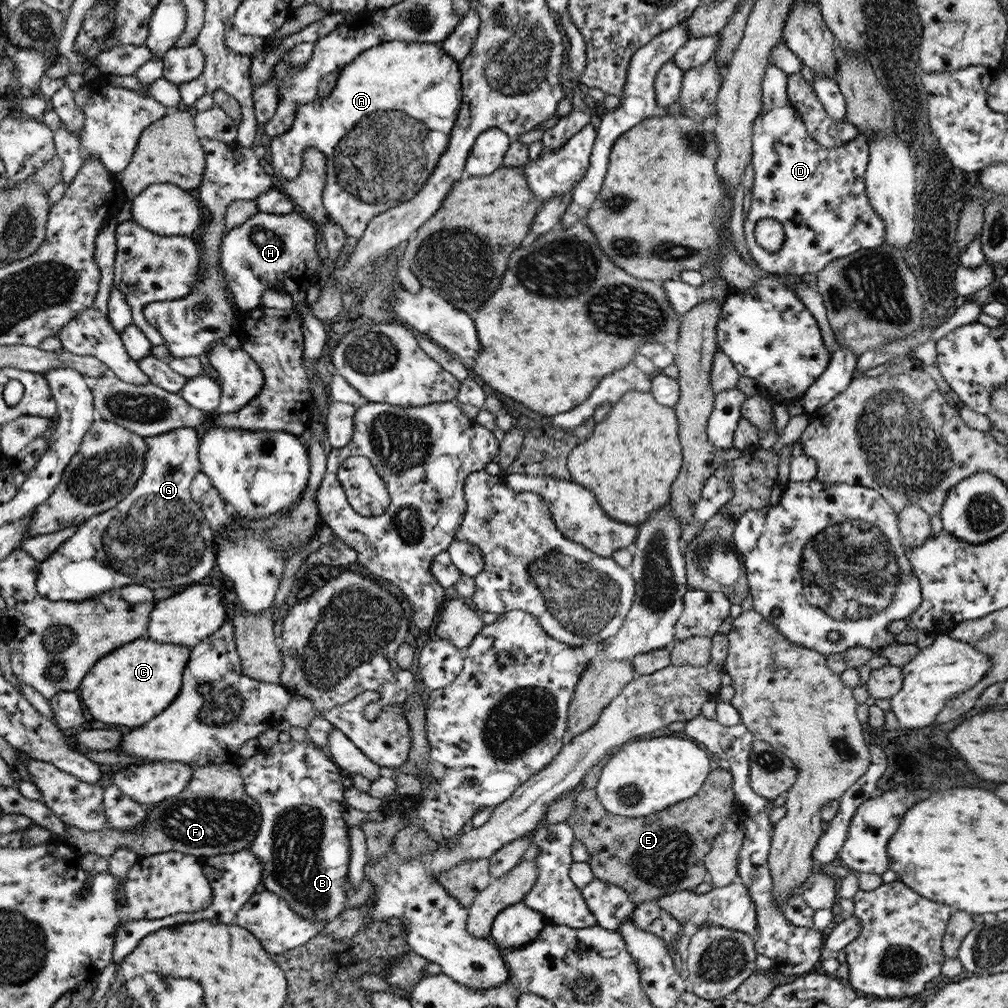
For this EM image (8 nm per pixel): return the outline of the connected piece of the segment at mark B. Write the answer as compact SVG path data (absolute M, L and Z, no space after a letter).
M276 742L265 754L257 753L256 755L245 759L242 765L238 765L239 772L243 776L243 783L246 785L246 791L259 802L262 809L263 822L260 823L259 834L256 835L255 841L249 846L249 852L255 854L256 857L262 861L262 887L263 890L274 892L276 895L283 897L287 900L287 904L299 913L301 916L309 920L320 920L325 922L325 925L332 919L338 917L342 913L342 904L346 902L346 876L348 876L348 858L350 858L350 842L348 842L348 826L346 822L342 822L344 818L344 784L342 784L342 776L340 770L334 766L334 761L330 762L328 756L318 750L318 746L310 742Z

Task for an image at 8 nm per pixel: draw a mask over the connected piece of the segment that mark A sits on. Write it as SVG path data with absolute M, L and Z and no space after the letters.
M392 41L364 51L354 62L339 70L330 96L300 104L291 130L270 139L268 157L272 161L274 177L294 180L302 171L302 151L310 146L318 148L326 155L328 166L322 200L328 220L340 225L346 236L359 239L376 215L410 200L418 193L448 148L450 133L462 104L459 65L437 43Z

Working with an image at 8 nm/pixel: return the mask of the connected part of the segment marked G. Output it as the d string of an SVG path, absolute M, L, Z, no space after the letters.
M192 428L146 438L150 446L146 470L134 490L111 511L85 520L54 555L39 562L39 595L53 601L76 602L126 585L148 586L148 580L187 586L206 578L218 555L213 549L214 530L191 497L192 479L202 470L200 440Z

